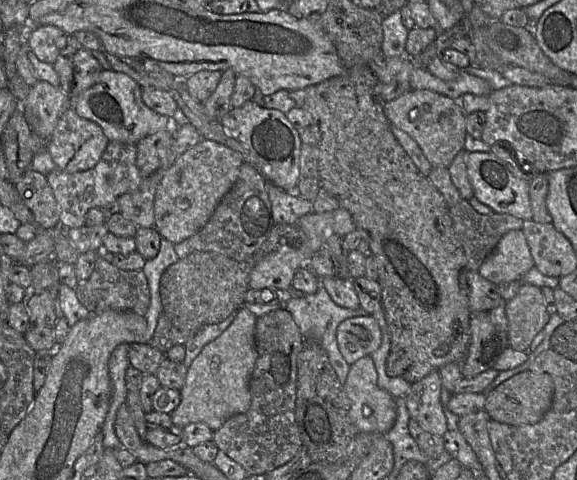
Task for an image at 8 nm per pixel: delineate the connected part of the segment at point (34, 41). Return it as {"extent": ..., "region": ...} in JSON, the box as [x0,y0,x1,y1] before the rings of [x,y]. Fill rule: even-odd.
{"extent":[25,24,69,65],"region":[[[38,24],[25,36],[28,49],[42,62],[53,65],[69,35],[54,25]]]}

